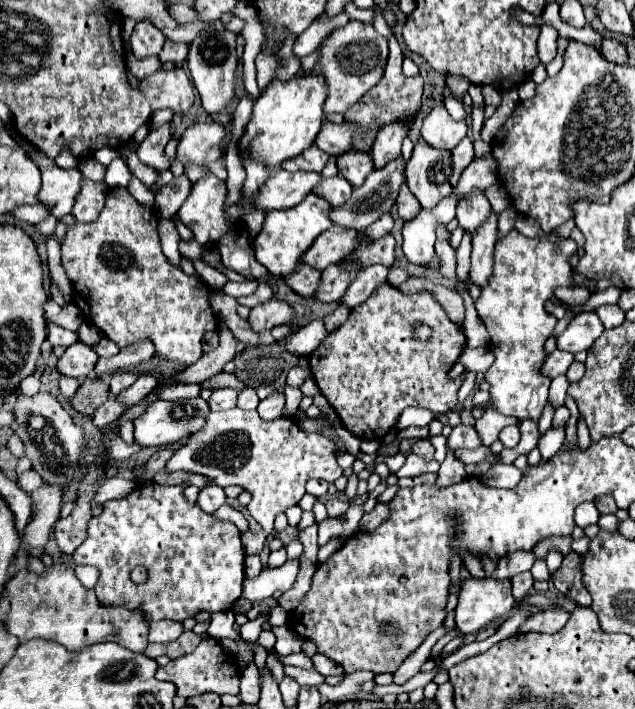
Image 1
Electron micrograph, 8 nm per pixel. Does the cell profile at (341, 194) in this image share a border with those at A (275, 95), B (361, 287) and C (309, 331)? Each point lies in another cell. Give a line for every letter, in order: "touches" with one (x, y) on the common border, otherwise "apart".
A: apart
B: apart
C: apart

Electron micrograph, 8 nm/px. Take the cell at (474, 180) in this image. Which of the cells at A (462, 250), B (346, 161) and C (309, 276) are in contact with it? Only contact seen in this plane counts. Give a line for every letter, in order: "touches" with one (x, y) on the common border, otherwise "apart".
A: apart
B: apart
C: apart

